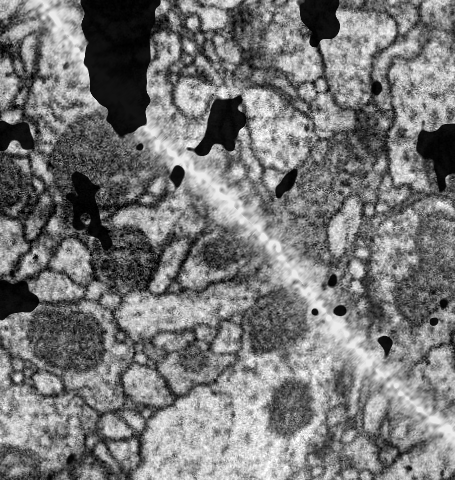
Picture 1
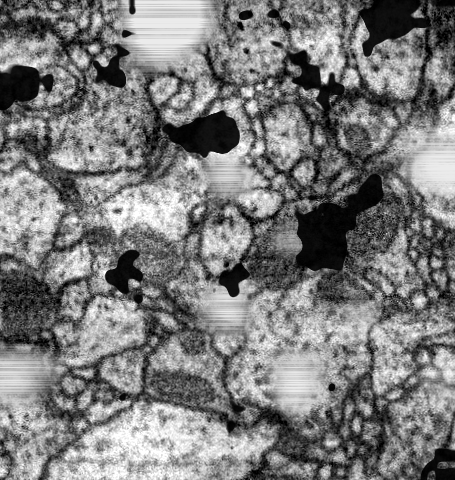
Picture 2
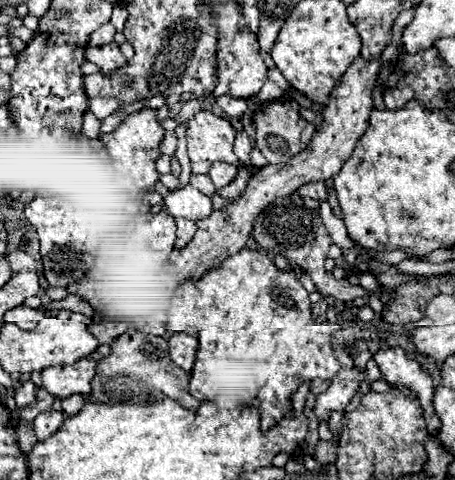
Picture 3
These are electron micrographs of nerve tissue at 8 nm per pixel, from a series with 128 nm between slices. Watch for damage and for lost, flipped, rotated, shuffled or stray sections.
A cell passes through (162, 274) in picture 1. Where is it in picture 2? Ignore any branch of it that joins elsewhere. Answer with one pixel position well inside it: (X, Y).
(260, 204)

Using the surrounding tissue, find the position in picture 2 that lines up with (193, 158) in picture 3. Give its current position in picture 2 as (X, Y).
(271, 152)

